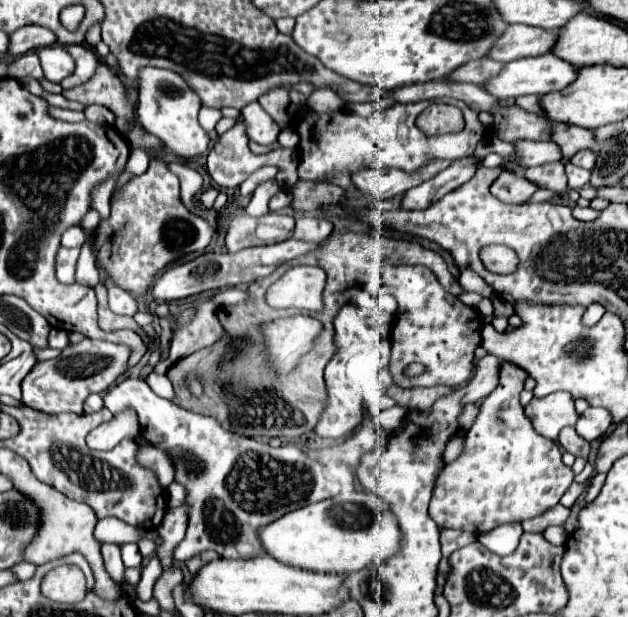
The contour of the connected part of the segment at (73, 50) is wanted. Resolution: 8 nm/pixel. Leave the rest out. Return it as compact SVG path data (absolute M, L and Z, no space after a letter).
M67 45L67 49L69 49L71 57L75 59L75 71L71 73L71 77L65 77L61 81L61 87L73 89L91 79L91 75L95 73L95 67L97 67L97 55L81 45Z

